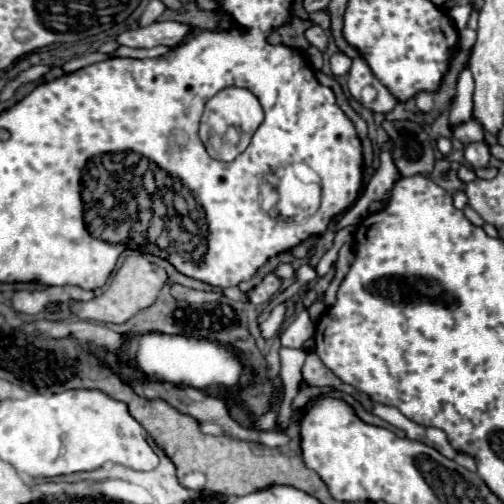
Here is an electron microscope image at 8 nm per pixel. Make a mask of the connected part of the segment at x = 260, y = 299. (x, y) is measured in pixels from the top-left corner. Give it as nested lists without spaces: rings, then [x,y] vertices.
[[[266,274],[264,280],[254,290],[248,292],[248,300],[252,304],[266,304],[278,292],[278,288],[280,288],[280,278],[276,274]]]

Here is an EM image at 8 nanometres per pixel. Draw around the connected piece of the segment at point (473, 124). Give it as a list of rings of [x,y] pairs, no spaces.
[[[472,118],[468,122],[462,122],[462,124],[456,124],[456,126],[450,126],[450,130],[452,130],[452,136],[458,138],[462,144],[484,140],[482,124],[476,118]]]

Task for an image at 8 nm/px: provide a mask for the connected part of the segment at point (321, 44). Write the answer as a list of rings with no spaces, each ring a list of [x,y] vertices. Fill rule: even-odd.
[[[320,26],[308,28],[308,30],[306,30],[306,38],[308,38],[308,42],[310,42],[312,46],[316,46],[320,52],[326,52],[326,48],[328,48],[328,36],[326,36],[326,32],[324,32]]]

